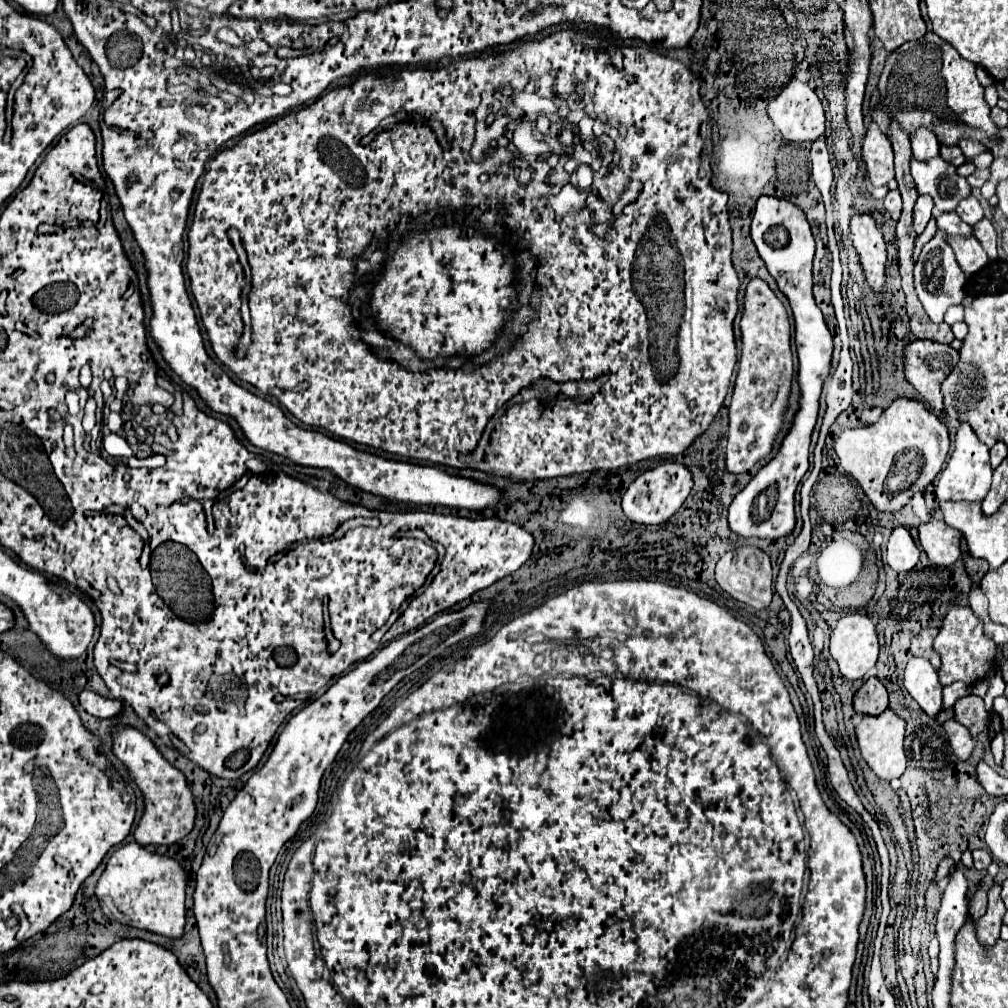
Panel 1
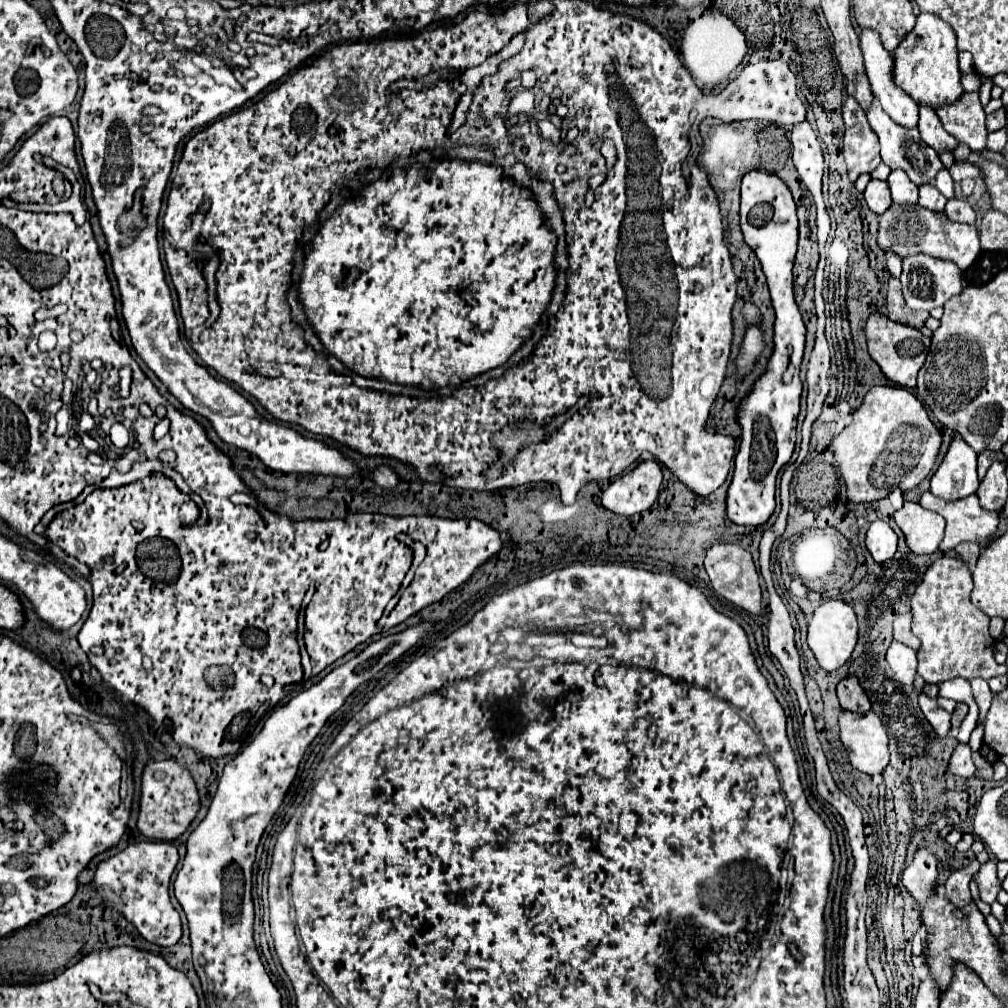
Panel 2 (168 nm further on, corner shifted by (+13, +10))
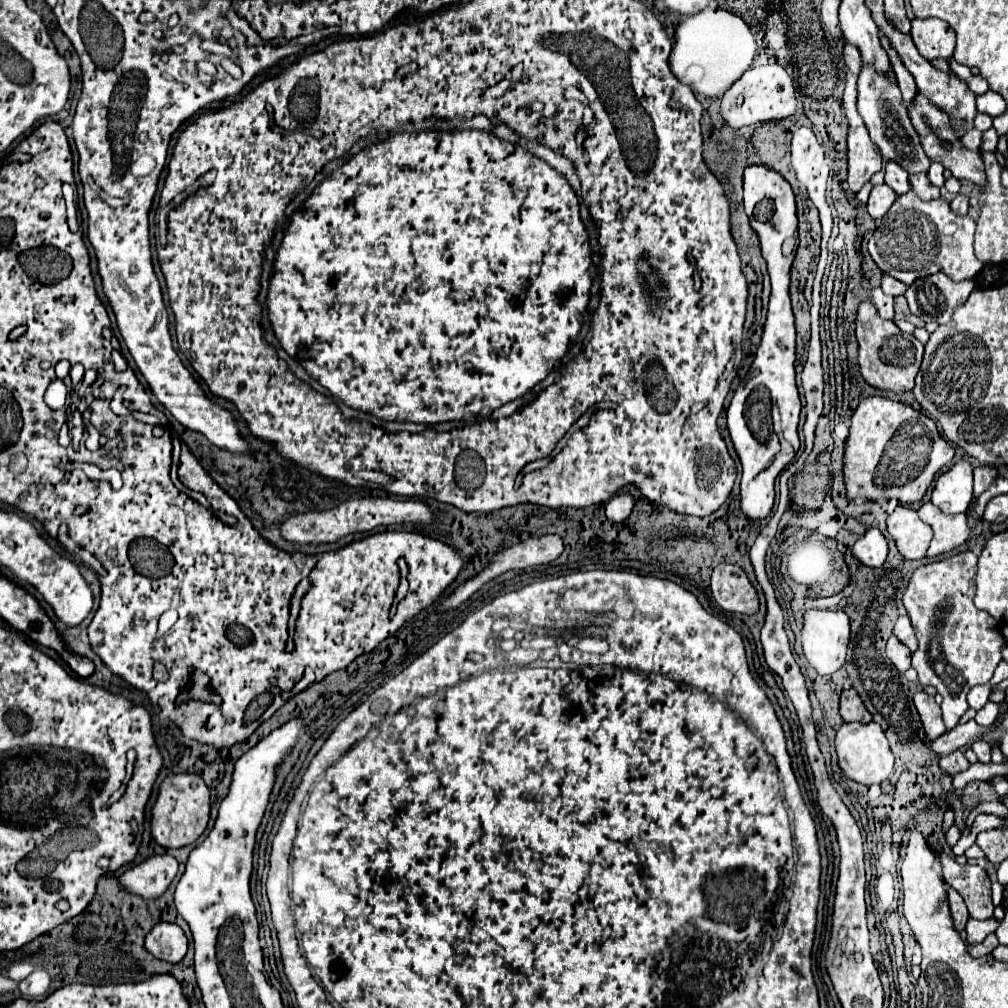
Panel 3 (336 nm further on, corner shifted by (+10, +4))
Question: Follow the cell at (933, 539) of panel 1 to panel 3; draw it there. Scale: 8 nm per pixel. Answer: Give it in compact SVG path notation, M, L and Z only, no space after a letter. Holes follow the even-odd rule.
M898 505L886 519L886 531L896 543L898 553L904 559L924 559L930 545L930 525L926 525L918 513L906 505Z

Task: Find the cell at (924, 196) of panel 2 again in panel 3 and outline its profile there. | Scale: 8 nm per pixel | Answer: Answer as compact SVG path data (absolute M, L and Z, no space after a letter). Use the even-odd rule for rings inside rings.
M926 173L910 175L910 185L912 185L912 189L914 189L924 201L928 201L928 197L940 197L938 187L930 183L930 179L928 179Z

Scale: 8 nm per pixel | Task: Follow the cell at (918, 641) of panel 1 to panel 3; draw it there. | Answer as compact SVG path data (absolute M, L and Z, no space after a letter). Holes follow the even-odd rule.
M908 615L898 617L898 621L896 621L896 625L894 625L894 635L896 635L910 651L914 651L914 649L918 647L916 635L914 635L914 629L912 629L912 625L910 625Z

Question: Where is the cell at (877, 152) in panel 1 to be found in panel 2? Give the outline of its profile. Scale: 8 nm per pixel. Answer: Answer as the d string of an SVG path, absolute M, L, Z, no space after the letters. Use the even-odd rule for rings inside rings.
M851 97L843 101L843 121L845 121L843 155L847 161L849 179L857 181L861 173L871 173L881 163L879 137L871 129L865 111Z

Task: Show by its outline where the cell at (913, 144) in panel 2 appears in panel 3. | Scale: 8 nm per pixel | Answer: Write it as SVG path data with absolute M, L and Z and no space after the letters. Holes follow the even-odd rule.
M862 67L858 77L858 113L864 119L870 131L870 139L878 145L884 161L896 161L908 173L928 171L930 159L918 141L918 133L910 125L906 103L902 99L898 83L892 77L878 73L874 67Z

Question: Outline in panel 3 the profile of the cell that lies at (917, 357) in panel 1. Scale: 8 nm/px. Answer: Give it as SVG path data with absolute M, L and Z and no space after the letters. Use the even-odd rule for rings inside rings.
M868 299L860 301L858 305L856 341L858 341L860 375L870 387L882 391L894 391L894 393L904 393L914 387L914 377L920 369L924 345L912 333L904 333L892 321L882 319L874 303Z

